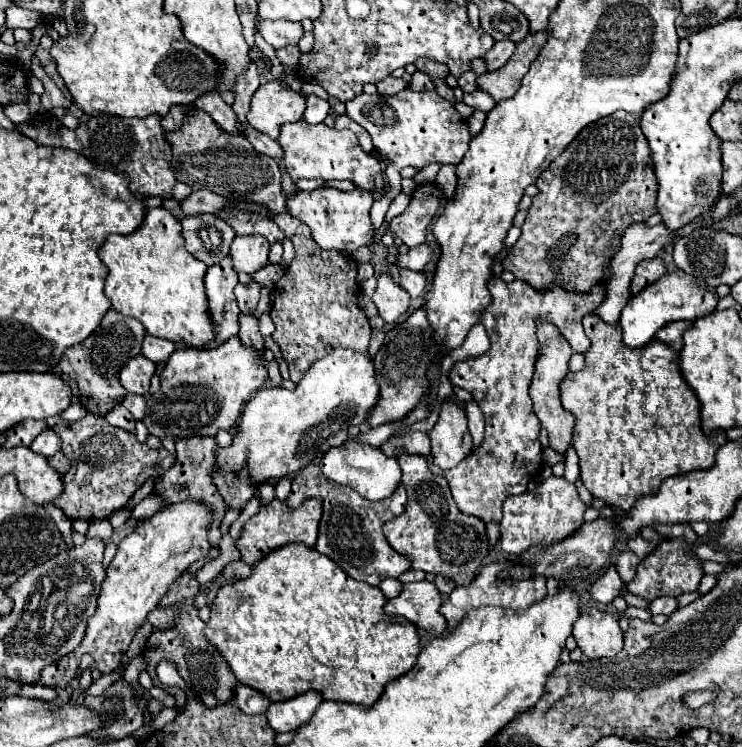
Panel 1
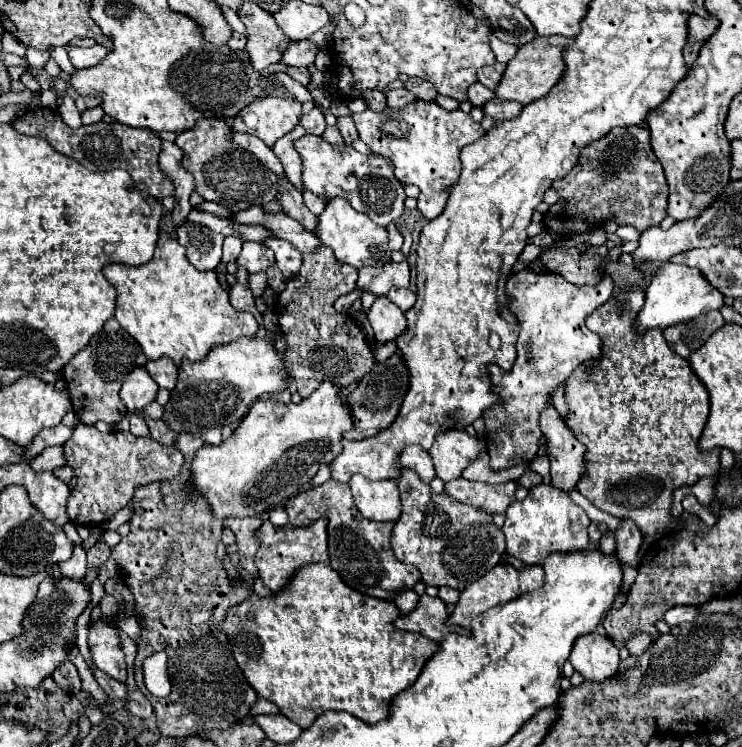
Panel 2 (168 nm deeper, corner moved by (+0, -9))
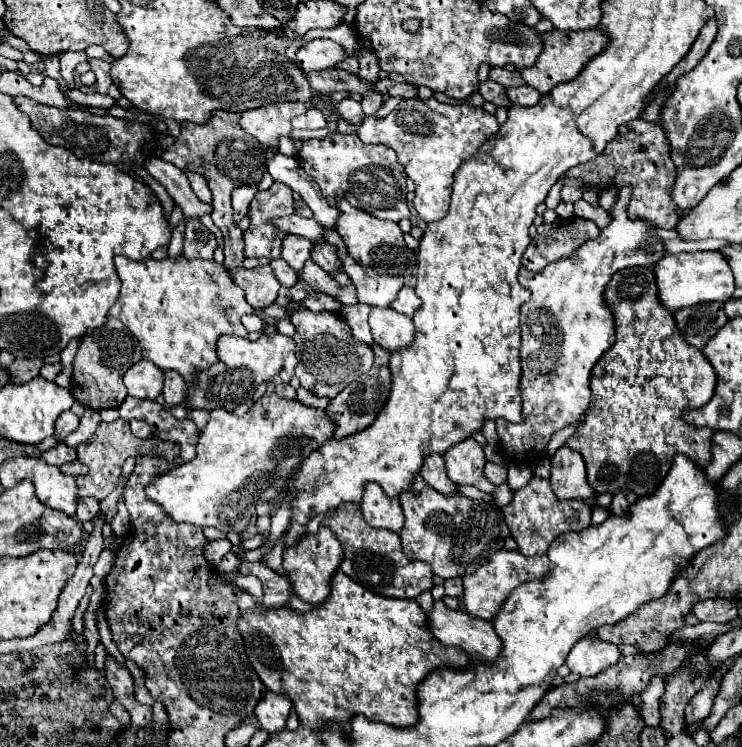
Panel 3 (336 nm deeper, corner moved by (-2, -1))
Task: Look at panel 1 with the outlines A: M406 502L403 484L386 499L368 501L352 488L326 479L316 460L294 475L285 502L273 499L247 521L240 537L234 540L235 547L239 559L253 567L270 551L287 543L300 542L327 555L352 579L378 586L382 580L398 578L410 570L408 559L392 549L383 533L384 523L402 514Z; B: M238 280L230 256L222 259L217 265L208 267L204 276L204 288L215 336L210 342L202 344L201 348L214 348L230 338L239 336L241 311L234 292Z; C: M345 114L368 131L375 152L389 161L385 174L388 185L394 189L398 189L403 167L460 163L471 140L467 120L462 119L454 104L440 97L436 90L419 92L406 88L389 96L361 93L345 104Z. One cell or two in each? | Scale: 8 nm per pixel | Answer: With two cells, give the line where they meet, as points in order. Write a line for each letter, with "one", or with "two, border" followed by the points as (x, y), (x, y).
A: two, border (284, 503), (295, 507), (310, 496), (317, 496), (322, 501), (316, 540), (312, 545)
B: one
C: one

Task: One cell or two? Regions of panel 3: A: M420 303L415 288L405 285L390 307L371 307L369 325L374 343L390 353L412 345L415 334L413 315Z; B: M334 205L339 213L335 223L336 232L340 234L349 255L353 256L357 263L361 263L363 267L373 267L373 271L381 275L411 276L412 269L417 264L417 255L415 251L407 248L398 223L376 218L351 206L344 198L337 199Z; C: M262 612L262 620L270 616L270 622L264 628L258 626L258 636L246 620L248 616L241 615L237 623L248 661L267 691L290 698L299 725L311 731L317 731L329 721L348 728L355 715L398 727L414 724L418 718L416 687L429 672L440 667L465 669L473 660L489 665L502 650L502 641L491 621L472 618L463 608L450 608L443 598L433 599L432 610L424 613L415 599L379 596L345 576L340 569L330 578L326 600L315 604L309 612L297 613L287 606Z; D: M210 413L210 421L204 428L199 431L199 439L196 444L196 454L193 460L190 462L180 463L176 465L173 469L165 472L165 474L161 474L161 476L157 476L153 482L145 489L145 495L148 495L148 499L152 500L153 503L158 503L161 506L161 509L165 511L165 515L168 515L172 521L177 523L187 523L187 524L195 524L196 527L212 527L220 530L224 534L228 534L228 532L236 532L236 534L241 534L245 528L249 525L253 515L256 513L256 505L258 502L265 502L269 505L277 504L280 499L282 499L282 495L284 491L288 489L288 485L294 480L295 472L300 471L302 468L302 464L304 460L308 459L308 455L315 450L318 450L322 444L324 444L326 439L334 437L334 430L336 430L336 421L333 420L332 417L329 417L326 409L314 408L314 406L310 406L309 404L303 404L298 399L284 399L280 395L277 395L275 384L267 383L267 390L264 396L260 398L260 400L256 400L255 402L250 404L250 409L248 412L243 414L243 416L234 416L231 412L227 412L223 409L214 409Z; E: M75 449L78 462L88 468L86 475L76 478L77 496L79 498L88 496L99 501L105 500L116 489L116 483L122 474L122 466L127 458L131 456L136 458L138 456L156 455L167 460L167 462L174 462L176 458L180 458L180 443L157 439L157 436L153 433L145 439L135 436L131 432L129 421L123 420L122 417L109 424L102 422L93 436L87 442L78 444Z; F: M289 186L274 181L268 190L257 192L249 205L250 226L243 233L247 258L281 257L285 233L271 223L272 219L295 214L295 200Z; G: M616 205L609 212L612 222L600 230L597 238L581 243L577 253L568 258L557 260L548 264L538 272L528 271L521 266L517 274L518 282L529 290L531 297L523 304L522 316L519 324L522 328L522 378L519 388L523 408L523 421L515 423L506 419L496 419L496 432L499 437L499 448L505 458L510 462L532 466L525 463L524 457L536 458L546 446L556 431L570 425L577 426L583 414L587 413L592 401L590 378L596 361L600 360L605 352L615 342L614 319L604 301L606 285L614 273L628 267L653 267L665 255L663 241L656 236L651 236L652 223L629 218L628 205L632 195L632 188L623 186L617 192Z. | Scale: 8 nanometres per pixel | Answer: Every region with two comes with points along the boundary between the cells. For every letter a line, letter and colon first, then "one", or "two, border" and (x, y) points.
A: two, border (389, 307), (401, 313), (412, 317)
B: one
C: two, border (425, 613), (422, 626), (444, 645), (455, 645), (463, 649), (472, 660)
D: one
E: one
F: one
G: one

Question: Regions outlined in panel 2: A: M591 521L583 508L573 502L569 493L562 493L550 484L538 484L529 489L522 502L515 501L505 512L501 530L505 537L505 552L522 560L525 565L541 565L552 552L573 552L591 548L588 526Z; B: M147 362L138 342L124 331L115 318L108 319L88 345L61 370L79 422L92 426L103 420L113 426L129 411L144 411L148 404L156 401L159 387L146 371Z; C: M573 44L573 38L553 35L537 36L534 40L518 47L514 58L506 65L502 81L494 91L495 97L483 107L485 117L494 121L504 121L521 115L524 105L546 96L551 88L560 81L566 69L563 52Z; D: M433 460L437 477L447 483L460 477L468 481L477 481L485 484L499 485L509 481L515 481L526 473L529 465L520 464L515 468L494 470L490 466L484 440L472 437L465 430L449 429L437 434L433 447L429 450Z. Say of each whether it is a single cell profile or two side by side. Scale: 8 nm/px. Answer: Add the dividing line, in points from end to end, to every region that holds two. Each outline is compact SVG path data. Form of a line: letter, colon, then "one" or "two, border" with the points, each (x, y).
A: one
B: two, border (144, 367), (136, 367), (130, 371), (121, 383), (119, 397), (129, 410)
C: two, border (495, 97), (515, 99), (524, 104)
D: two, border (485, 450), (462, 471), (462, 476)

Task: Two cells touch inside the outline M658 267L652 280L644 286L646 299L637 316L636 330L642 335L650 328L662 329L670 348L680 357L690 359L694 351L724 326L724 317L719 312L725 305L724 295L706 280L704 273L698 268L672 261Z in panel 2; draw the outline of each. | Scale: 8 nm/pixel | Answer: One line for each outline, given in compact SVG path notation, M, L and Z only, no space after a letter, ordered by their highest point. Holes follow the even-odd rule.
M672 261L658 267L659 270L652 276L652 280L644 286L646 299L635 324L640 335L650 328L659 328L663 331L674 324L687 322L714 310L719 311L725 305L724 295L706 280L704 273L698 268Z
M718 310L695 317L687 322L674 324L663 330L664 339L680 357L690 359L710 336L724 326L725 320Z

